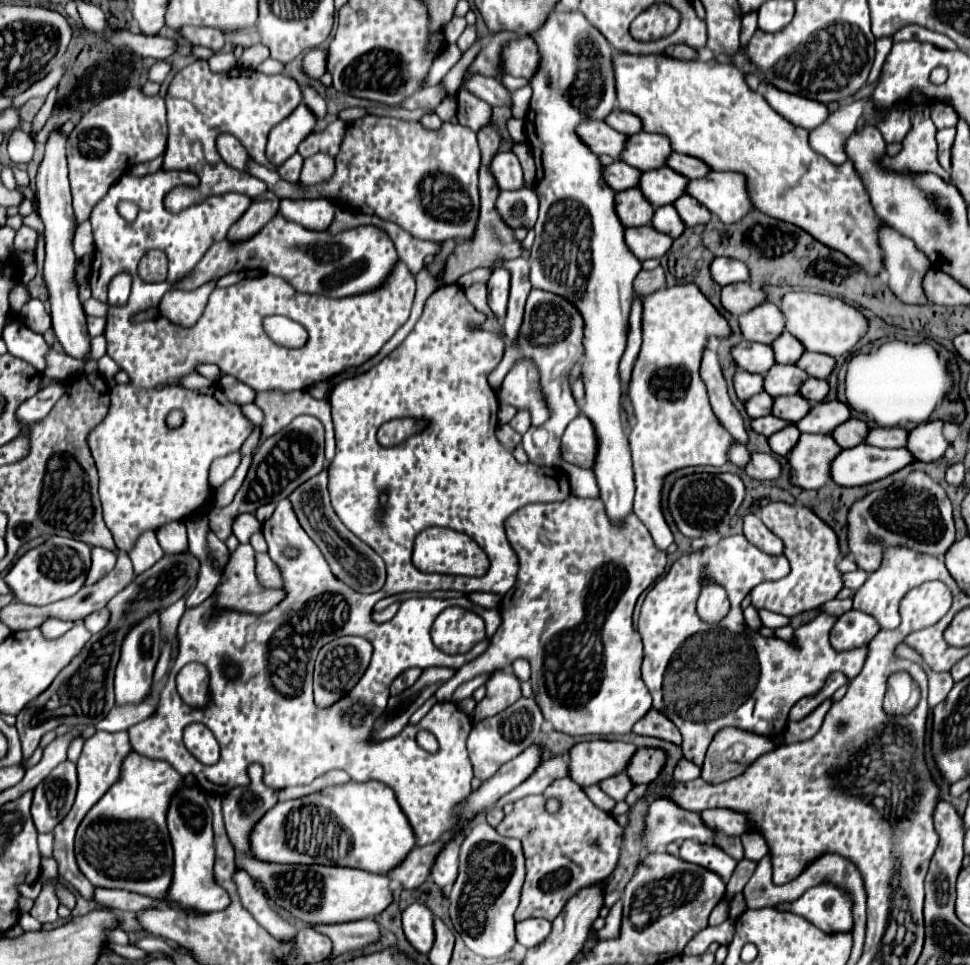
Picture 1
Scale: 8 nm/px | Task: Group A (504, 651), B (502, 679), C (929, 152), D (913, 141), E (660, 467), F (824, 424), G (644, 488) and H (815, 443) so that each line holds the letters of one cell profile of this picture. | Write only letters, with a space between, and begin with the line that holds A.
A
B
C D
E G
F
H

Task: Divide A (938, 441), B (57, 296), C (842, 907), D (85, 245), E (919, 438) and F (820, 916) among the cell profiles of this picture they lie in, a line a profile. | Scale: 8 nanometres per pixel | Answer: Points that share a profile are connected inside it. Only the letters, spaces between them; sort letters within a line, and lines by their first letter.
A E
B
C F
D

